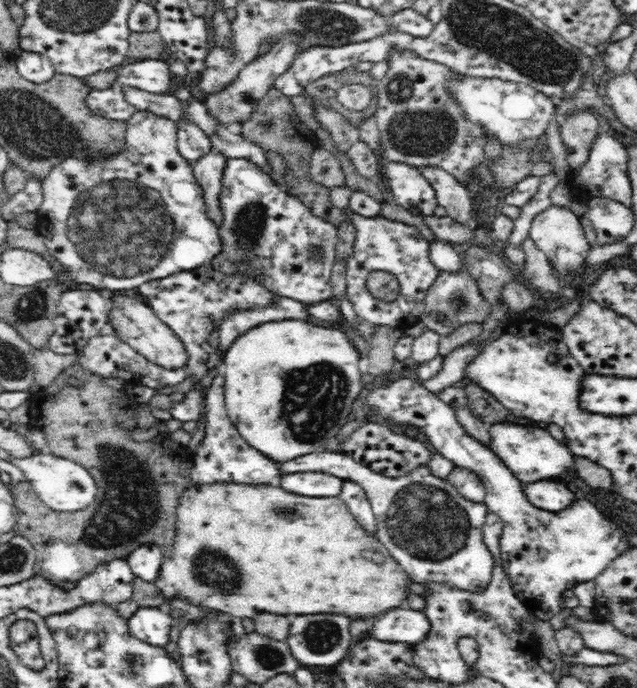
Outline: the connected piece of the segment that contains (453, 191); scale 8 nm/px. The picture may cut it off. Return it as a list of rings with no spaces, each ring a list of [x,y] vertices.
[[[424,166],[419,170],[430,181],[439,205],[445,208],[447,216],[467,225],[472,217],[473,205],[464,183],[439,166]]]

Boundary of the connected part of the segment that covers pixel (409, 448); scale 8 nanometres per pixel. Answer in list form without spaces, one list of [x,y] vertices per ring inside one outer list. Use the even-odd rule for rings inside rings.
[[[370,420],[362,424],[348,439],[344,440],[339,451],[386,477],[400,477],[412,472],[419,465],[428,465],[433,455],[426,441],[414,439],[406,433],[394,432],[394,429],[386,427],[386,424]]]

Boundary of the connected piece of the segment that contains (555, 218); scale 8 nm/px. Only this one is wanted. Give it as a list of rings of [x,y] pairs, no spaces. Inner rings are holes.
[[[549,206],[533,218],[529,237],[535,242],[538,249],[548,257],[561,279],[578,281],[585,269],[584,262],[586,262],[586,256],[592,246],[585,236],[585,230],[576,213],[573,213],[568,207]]]

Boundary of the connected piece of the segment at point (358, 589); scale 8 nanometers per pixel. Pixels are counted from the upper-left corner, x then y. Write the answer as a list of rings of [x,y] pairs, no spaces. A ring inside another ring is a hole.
[[[192,482],[179,499],[177,507],[177,520],[175,530],[175,542],[170,548],[163,548],[164,561],[162,561],[159,577],[154,584],[168,600],[187,599],[190,604],[202,608],[220,610],[238,618],[252,618],[260,612],[272,612],[272,614],[344,614],[348,618],[370,618],[384,614],[392,608],[400,608],[408,594],[408,576],[394,564],[394,558],[386,550],[384,544],[378,542],[376,536],[368,536],[364,528],[354,520],[351,511],[339,497],[320,498],[310,500],[308,496],[294,496],[282,488],[274,486],[252,486],[248,484],[236,484],[236,482],[217,482],[217,484],[198,484]]]

